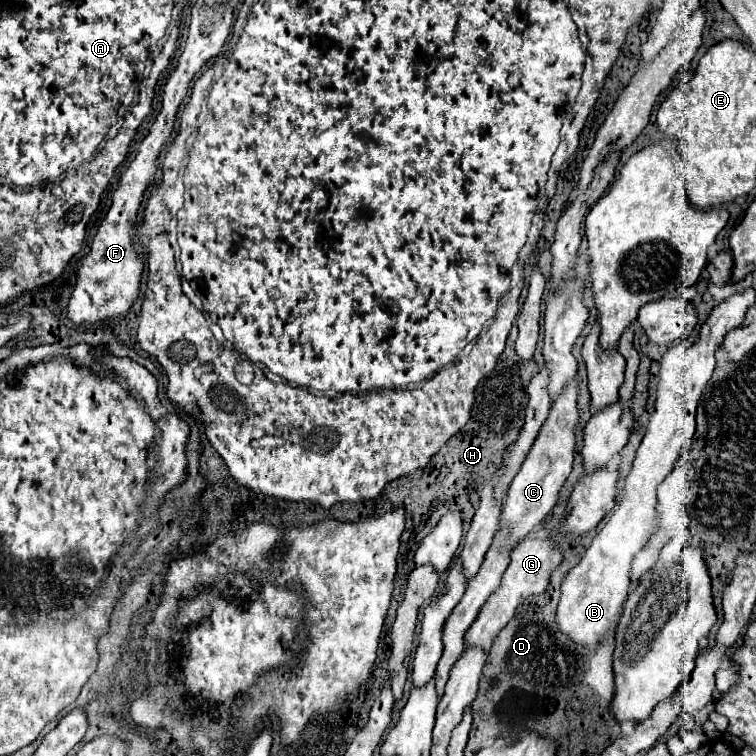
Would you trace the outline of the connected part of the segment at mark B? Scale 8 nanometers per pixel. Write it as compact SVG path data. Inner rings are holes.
M745 289L719 303L701 325L697 341L691 347L671 345L661 359L659 385L655 411L649 419L649 427L637 449L633 469L623 483L621 497L607 521L597 533L583 559L561 585L561 601L557 607L557 625L575 643L595 647L611 635L613 625L619 619L623 601L629 595L629 567L633 555L649 541L655 529L655 505L659 483L675 469L681 457L685 439L695 431L695 409L701 393L715 369L715 354L720 349L725 335L745 321L747 309L755 303L755 291Z

